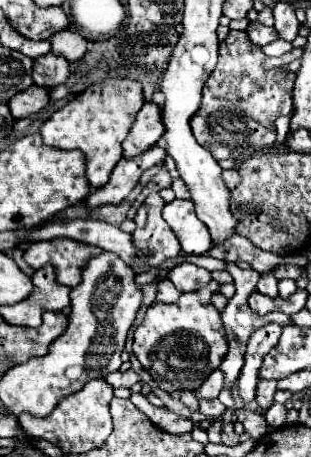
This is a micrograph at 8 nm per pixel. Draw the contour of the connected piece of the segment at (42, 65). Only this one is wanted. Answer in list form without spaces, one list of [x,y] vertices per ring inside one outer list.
[[[45,54],[35,58],[33,66],[33,82],[43,88],[53,88],[61,82],[65,82],[69,76],[69,62],[61,56]]]

